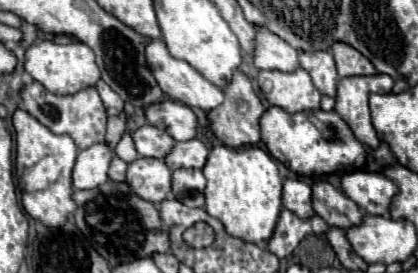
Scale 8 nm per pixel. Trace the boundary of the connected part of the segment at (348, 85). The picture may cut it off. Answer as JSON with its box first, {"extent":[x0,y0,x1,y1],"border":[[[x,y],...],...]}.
{"extent":[336,74,394,150],"border":[[[386,74],[374,76],[352,76],[338,82],[336,112],[352,128],[354,136],[368,148],[376,150],[380,146],[378,134],[370,122],[370,94],[392,94],[394,80]]]}

